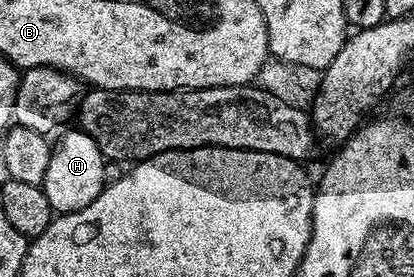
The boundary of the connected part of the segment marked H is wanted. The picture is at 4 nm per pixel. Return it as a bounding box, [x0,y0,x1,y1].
[41,129,105,215]

